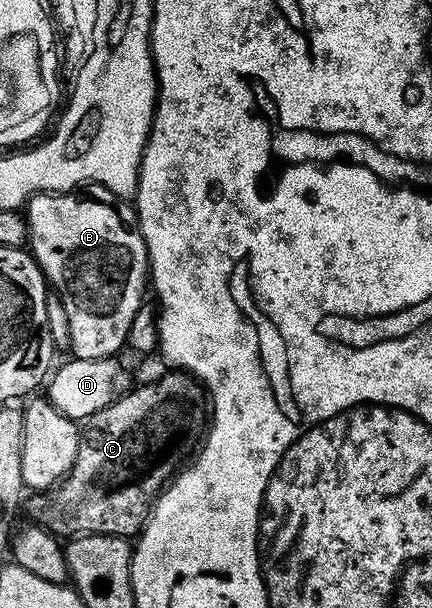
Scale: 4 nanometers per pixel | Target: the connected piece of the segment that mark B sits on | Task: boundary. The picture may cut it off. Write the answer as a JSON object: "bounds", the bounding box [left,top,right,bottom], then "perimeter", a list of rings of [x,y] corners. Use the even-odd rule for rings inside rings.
{"bounds":[26,189,150,358],"perimeter":[[[101,189],[100,198],[104,202],[99,202],[96,198],[79,198],[76,192],[49,192],[46,194],[33,194],[26,203],[26,217],[28,220],[28,240],[30,253],[40,265],[40,270],[44,273],[45,279],[50,283],[51,289],[62,296],[62,304],[66,304],[66,316],[70,320],[70,340],[72,341],[71,353],[78,358],[111,358],[117,352],[116,349],[122,347],[128,341],[130,324],[134,324],[134,316],[138,308],[145,301],[144,286],[150,282],[150,267],[148,265],[148,249],[144,243],[144,238],[140,234],[137,223],[134,221],[134,214],[131,209],[119,210],[113,201],[113,194],[109,190]]]}

